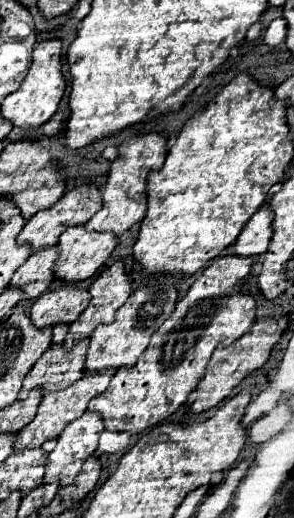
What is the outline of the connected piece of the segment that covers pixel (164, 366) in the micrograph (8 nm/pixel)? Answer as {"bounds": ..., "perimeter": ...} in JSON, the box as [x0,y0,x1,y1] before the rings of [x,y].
{"bounds":[87,255,257,435],"perimeter":[[[239,255],[213,259],[183,301],[177,303],[171,317],[153,333],[151,345],[137,359],[137,365],[117,371],[109,387],[89,401],[87,411],[99,413],[109,431],[127,431],[131,435],[159,425],[173,415],[197,387],[213,349],[217,345],[231,345],[251,329],[257,311],[255,299],[241,287],[251,265],[251,257]]]}

